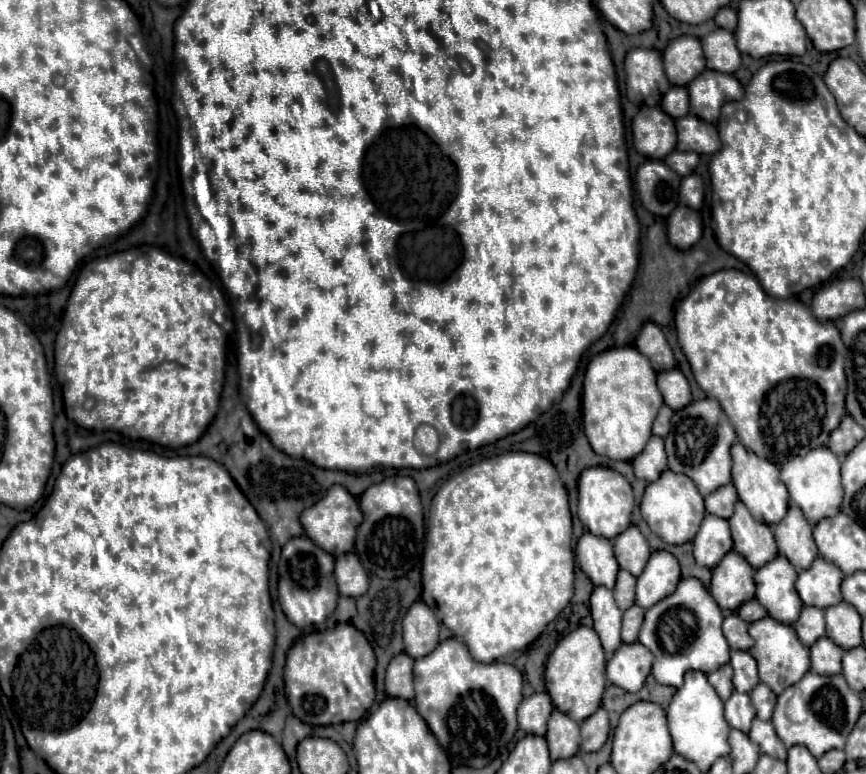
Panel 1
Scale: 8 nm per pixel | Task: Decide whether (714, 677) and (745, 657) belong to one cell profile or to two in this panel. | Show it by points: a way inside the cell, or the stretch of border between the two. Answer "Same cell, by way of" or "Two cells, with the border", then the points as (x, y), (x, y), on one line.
Two cells, with the border (729, 663), (733, 667), (732, 681), (734, 691)

